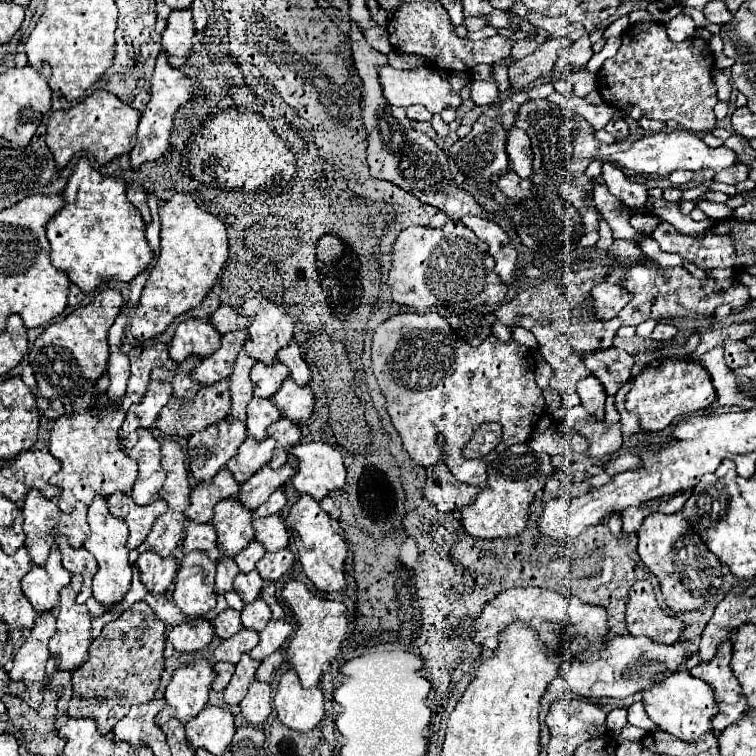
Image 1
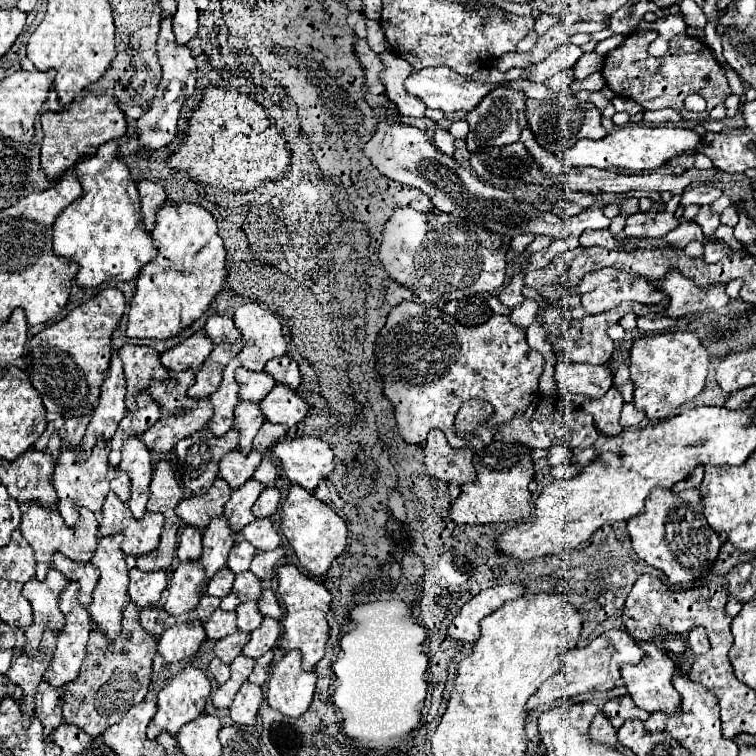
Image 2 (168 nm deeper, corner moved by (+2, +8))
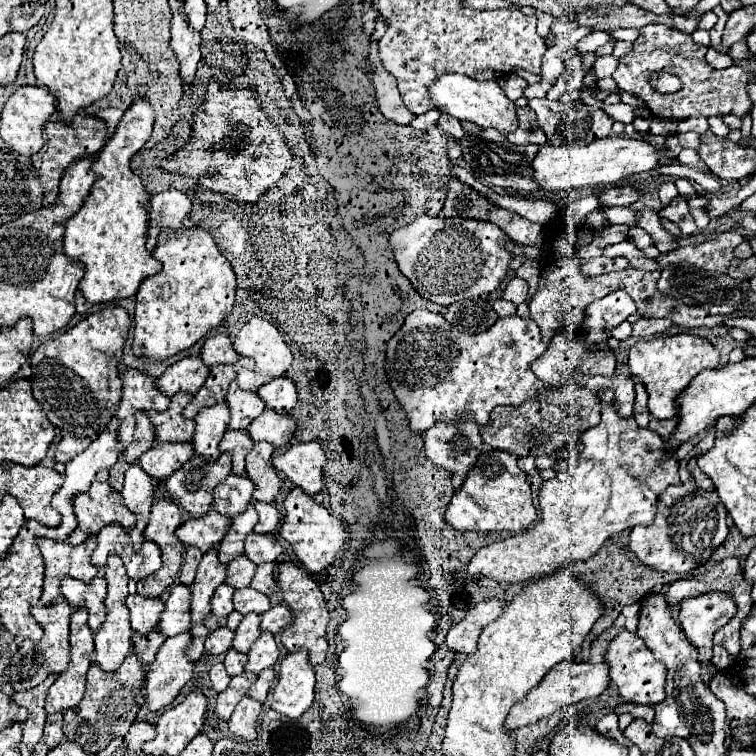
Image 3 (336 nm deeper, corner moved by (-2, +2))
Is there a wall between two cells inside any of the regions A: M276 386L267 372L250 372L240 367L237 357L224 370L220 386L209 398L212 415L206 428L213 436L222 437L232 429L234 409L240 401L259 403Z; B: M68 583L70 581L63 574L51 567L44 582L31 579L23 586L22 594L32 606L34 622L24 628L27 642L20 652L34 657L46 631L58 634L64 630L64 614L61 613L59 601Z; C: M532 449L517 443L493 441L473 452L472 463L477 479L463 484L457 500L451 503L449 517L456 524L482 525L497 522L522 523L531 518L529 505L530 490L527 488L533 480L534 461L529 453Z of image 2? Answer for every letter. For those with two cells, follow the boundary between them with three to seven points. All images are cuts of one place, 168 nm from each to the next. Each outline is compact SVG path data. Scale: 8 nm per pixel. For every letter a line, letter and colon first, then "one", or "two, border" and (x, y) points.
A: two, border (240, 367), (233, 373), (238, 385), (237, 394), (239, 401)
B: one
C: one

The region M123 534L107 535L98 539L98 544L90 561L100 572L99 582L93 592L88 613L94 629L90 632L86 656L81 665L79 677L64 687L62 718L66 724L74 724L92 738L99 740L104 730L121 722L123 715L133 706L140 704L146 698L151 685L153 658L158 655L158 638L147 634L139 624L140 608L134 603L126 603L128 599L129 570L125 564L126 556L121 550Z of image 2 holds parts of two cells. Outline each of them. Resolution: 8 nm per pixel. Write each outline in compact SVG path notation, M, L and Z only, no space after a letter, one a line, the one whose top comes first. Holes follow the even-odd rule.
M123 534L107 535L98 539L98 544L92 560L90 561L95 568L100 572L99 582L93 592L91 605L88 607L88 613L92 620L94 629L100 630L107 640L114 641L116 637L120 636L122 630L123 612L127 605L128 599L127 589L129 586L129 570L125 564L126 556L121 550L121 543L123 542Z
M128 603L123 612L122 630L116 640L109 641L100 630L90 632L86 656L81 665L79 677L64 687L62 718L66 724L74 724L92 738L99 740L104 730L121 722L123 715L146 698L151 685L153 658L158 655L158 638L147 634L139 624L140 608Z

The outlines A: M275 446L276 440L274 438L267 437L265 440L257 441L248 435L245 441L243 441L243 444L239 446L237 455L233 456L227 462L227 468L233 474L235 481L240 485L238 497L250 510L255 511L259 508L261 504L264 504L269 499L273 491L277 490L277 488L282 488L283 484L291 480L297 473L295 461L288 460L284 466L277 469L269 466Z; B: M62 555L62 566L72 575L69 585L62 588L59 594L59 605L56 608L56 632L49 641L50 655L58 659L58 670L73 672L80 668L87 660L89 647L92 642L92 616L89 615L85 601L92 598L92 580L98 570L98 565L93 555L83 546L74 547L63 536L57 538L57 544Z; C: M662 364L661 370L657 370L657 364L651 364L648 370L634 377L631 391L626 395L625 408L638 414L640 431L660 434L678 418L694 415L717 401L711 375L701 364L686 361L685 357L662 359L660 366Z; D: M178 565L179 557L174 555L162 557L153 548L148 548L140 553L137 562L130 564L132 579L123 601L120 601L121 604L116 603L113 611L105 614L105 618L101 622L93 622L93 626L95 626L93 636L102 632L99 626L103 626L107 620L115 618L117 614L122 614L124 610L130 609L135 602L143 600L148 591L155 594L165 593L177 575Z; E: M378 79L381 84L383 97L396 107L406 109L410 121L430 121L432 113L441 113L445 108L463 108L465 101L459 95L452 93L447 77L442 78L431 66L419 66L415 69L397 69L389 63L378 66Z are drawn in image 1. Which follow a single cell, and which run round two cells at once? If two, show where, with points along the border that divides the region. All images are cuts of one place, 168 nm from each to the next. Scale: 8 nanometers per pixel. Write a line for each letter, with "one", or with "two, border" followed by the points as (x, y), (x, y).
A: two, border (268, 463), (266, 462), (240, 485)
B: two, border (72, 575), (77, 573), (82, 578), (82, 585), (75, 599), (83, 605)
C: one
D: two, border (135, 564), (140, 579), (148, 590)
E: two, border (406, 109), (409, 105), (419, 104), (423, 105), (431, 113)

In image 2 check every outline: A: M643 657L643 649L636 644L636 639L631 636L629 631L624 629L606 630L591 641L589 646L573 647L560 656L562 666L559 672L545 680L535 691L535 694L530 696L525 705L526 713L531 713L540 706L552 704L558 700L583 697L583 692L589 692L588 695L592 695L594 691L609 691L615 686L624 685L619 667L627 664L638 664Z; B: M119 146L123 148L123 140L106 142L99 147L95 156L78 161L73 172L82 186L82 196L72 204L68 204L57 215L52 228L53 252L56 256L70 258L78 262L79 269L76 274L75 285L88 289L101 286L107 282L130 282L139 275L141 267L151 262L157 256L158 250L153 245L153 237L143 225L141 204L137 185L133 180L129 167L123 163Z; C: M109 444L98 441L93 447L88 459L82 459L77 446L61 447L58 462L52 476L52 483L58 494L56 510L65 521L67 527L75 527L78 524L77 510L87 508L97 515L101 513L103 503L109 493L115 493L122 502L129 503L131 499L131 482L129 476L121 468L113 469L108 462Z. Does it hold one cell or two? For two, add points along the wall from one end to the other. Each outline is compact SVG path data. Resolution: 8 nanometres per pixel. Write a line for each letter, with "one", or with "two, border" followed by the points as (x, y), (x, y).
A: one
B: one
C: one

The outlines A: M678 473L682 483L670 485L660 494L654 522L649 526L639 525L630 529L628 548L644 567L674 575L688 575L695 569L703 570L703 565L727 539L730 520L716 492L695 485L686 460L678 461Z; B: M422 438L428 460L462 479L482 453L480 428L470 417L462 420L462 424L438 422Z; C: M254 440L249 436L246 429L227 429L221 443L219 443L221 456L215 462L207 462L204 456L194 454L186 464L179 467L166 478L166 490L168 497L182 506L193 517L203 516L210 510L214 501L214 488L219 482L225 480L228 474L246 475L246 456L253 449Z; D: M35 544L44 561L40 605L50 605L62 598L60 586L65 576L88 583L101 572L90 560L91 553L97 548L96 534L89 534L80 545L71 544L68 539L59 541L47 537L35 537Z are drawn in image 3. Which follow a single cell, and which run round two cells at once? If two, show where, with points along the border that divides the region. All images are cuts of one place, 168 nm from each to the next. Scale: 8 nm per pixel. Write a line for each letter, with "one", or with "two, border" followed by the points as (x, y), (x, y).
A: one
B: one
C: two, border (222, 452), (227, 451), (231, 455), (232, 472)
D: one

